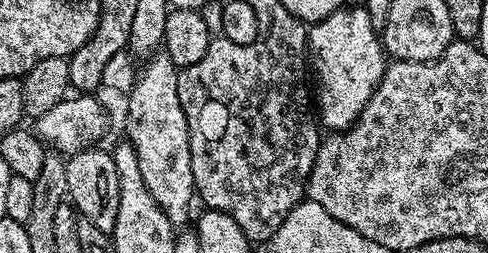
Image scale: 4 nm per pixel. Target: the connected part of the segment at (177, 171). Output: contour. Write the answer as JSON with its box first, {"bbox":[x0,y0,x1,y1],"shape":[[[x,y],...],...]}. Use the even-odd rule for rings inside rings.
{"bbox":[125,53,195,225],"shape":[[[158,53],[140,68],[137,84],[127,96],[129,116],[125,119],[125,127],[129,130],[127,141],[135,149],[135,157],[139,157],[139,173],[143,173],[143,185],[155,197],[159,209],[167,213],[167,217],[175,225],[185,225],[189,219],[189,202],[194,202],[195,188],[191,173],[191,149],[189,148],[189,126],[183,113],[183,105],[179,105],[179,89],[177,76],[179,68],[169,60],[168,55]]]}

